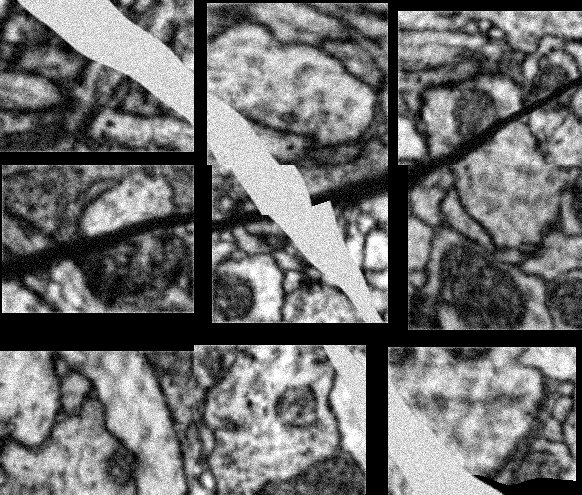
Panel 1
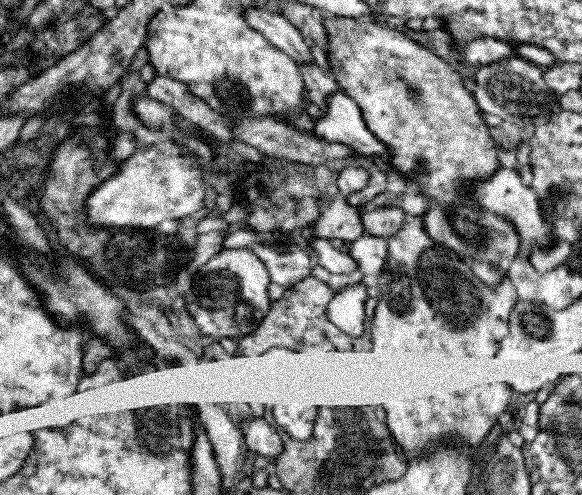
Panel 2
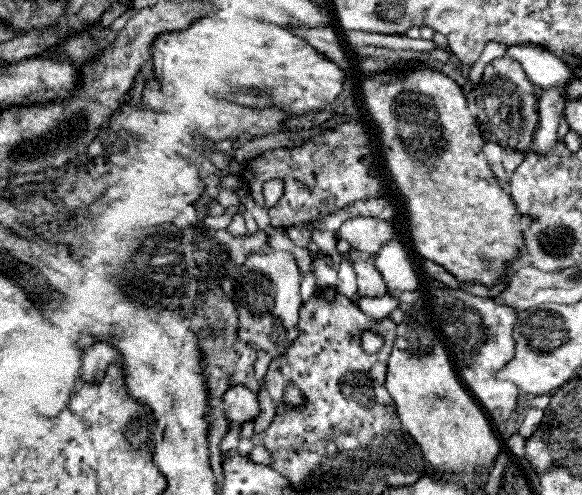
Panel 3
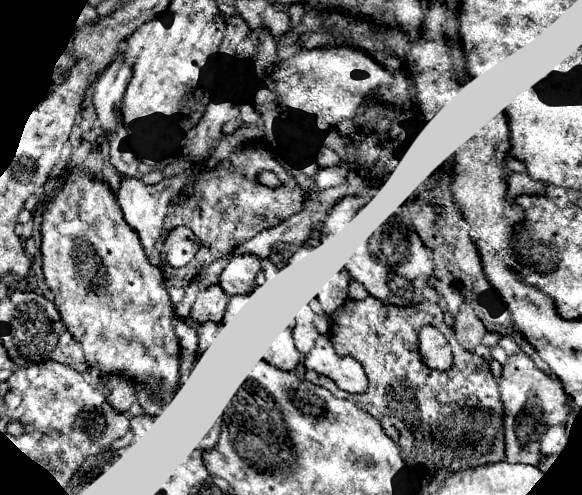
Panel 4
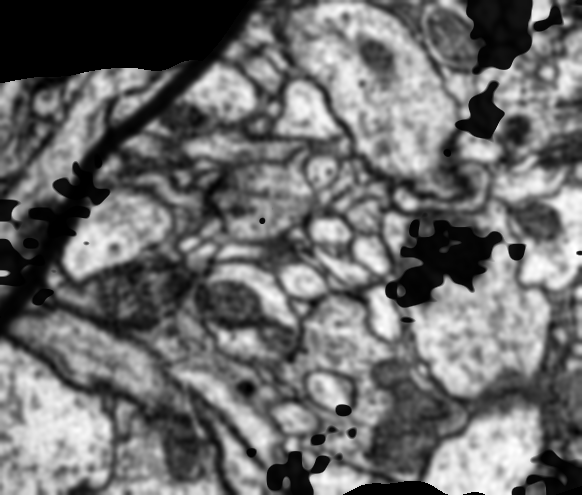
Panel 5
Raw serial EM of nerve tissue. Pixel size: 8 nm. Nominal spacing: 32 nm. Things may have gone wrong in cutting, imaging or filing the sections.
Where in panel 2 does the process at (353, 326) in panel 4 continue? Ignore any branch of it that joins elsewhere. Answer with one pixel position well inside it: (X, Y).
(354, 448)

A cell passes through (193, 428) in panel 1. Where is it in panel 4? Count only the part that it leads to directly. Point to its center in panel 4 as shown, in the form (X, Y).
(468, 330)

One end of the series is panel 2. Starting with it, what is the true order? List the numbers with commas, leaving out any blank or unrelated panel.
2, 5, 4, 3, 1

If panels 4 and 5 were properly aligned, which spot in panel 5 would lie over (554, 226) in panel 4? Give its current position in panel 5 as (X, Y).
(151, 465)

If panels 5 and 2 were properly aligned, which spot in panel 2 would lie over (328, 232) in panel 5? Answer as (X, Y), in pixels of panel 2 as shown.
(341, 228)

